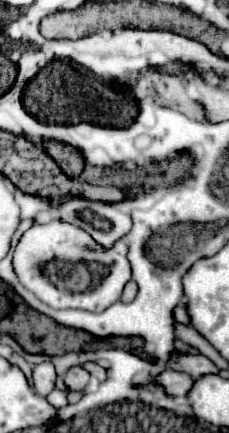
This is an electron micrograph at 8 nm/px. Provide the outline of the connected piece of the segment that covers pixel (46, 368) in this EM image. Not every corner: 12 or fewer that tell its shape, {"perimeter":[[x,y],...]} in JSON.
{"perimeter":[[51,362],[35,366],[33,388],[47,396],[55,388]]}

